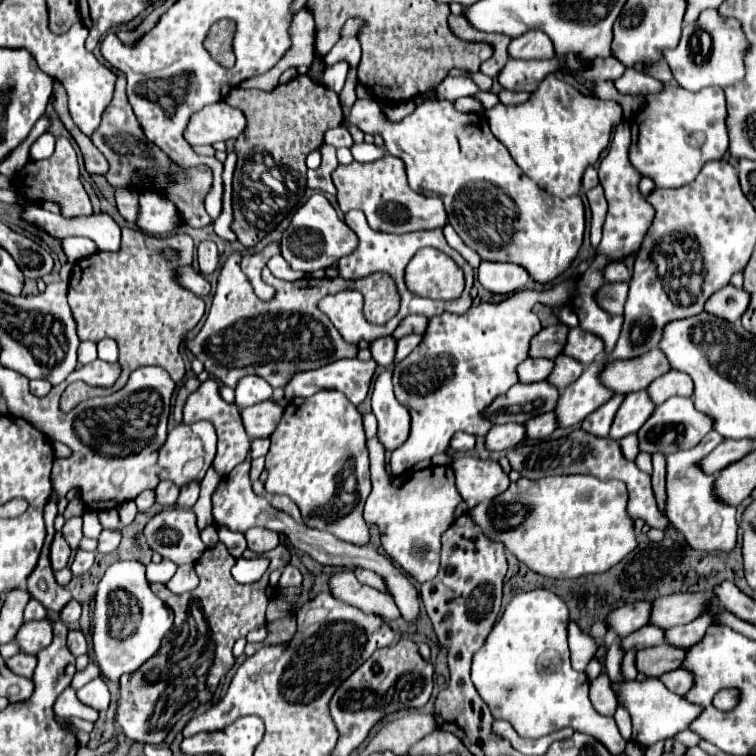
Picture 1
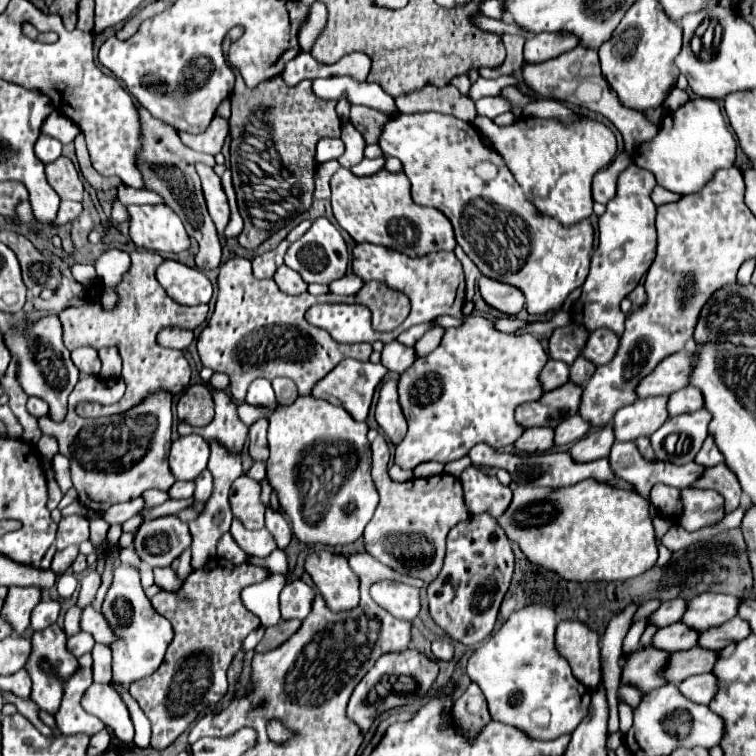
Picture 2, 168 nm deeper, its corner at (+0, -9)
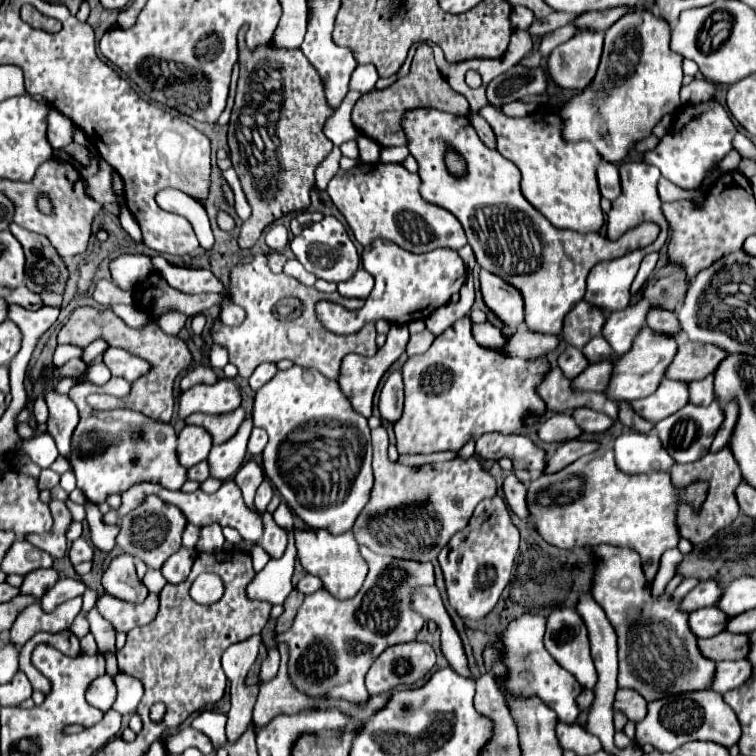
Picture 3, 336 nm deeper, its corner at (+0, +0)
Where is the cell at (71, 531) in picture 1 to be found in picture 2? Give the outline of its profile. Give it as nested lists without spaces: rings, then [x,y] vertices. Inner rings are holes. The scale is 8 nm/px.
[[[71,515],[59,521],[59,531],[55,541],[57,551],[63,551],[69,545],[81,545],[87,539],[89,539],[89,521],[85,517]]]

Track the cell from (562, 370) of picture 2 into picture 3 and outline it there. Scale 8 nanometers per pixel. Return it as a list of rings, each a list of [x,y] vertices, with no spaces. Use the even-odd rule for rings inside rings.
[[[567,346],[567,348],[559,354],[557,364],[559,364],[559,368],[561,368],[561,372],[563,372],[565,378],[575,378],[577,374],[581,374],[581,372],[587,368],[589,362],[587,362],[585,356],[581,354],[581,350],[577,350],[577,348],[573,348],[573,346]]]

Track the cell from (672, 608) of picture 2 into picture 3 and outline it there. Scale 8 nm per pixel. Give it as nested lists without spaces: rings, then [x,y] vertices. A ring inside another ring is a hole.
[[[713,580],[699,582],[687,596],[681,598],[679,610],[681,612],[693,612],[693,610],[705,608],[705,606],[713,606],[719,600],[721,592],[723,592],[723,586],[713,582]]]

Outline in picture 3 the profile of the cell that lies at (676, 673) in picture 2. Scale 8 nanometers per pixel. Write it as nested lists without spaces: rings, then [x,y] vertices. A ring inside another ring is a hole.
[[[721,632],[719,636],[713,636],[713,638],[707,638],[707,640],[699,640],[699,650],[703,652],[703,656],[707,656],[713,662],[719,662],[719,660],[741,660],[741,658],[747,656],[749,644],[747,644],[747,636],[745,634]]]

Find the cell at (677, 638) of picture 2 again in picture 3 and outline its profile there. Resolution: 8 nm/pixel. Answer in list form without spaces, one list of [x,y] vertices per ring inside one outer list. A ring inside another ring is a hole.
[[[715,606],[701,608],[701,610],[695,610],[689,614],[689,628],[691,628],[691,632],[695,632],[697,638],[711,638],[711,636],[723,632],[725,622],[727,622],[727,616],[721,610],[717,610]]]

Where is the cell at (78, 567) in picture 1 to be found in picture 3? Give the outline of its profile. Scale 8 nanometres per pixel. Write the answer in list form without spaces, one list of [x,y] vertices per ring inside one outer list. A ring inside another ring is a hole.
[[[79,538],[79,540],[73,542],[73,546],[71,546],[71,550],[69,550],[69,558],[71,558],[71,562],[77,566],[77,564],[83,562],[83,560],[91,560],[91,558],[93,558],[93,550],[95,550],[95,548],[91,546],[91,542]]]

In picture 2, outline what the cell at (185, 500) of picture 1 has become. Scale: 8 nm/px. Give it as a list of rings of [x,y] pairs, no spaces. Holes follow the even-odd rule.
[[[205,469],[197,479],[195,479],[197,487],[195,487],[195,499],[197,501],[207,501],[213,493],[213,475],[209,473],[209,469]]]

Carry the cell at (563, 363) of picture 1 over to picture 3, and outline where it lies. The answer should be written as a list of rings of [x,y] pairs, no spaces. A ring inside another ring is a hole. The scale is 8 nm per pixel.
[[[595,336],[581,352],[583,352],[583,356],[587,356],[589,364],[599,362],[599,360],[607,360],[613,354],[611,352],[611,346],[603,340],[603,336]]]

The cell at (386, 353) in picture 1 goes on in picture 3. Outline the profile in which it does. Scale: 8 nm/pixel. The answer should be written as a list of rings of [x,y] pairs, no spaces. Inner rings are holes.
[[[423,330],[421,334],[413,334],[407,342],[407,348],[405,348],[405,354],[407,356],[415,356],[415,354],[423,354],[431,342],[435,340],[435,336],[429,332],[429,330]]]

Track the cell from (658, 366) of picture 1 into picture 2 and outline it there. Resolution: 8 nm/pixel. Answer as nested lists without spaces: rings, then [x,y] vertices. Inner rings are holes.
[[[683,349],[679,353],[673,353],[671,357],[663,359],[655,373],[647,375],[639,383],[639,397],[651,397],[651,395],[671,395],[683,387],[689,385],[689,377],[693,371],[693,351]]]

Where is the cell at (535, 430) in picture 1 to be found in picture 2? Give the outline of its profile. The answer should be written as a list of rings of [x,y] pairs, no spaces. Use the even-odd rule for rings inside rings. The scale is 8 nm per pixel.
[[[573,415],[567,421],[559,423],[555,429],[555,445],[569,445],[583,439],[591,431],[591,423],[585,421],[581,415]]]

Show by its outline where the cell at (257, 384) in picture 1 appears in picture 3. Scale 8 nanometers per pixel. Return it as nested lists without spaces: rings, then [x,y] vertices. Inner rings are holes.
[[[265,362],[265,364],[261,364],[261,366],[257,366],[257,370],[253,372],[253,376],[249,378],[249,386],[253,388],[253,390],[259,390],[263,384],[267,384],[273,376],[277,374],[277,368],[275,368],[275,364],[271,364],[271,362]]]

